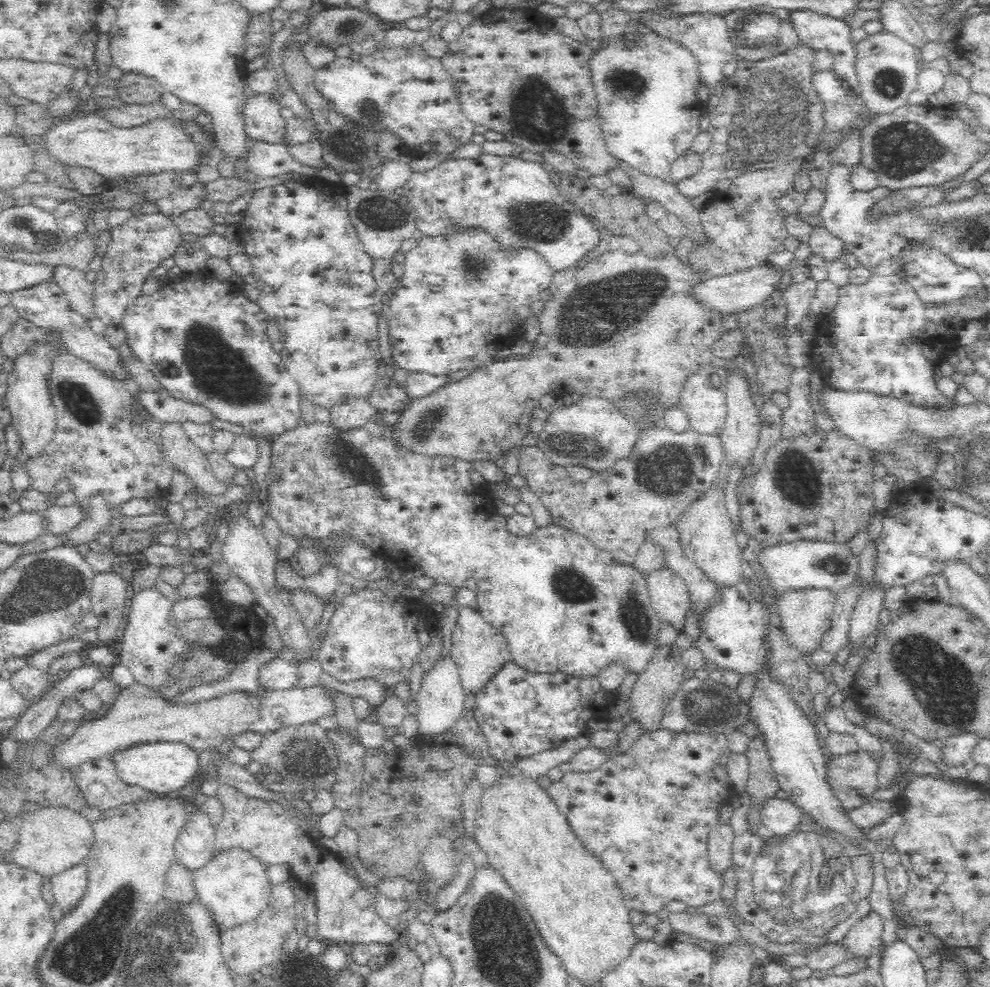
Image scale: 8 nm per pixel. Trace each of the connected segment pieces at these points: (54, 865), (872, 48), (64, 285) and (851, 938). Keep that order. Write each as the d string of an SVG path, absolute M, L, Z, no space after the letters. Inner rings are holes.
M44 806L36 812L28 812L19 828L19 842L17 848L13 851L13 857L19 867L24 867L43 877L53 877L54 874L60 874L76 864L84 862L92 851L92 842L94 842L94 832L92 824L78 812L61 806Z
M886 30L857 43L856 68L862 89L862 102L872 115L891 113L909 102L909 95L918 89L919 61L915 45Z
M60 266L53 276L54 282L62 290L72 311L86 319L96 319L94 301L96 292L90 276L80 269Z
M871 913L861 916L848 932L844 933L842 946L848 958L853 962L858 958L860 962L868 964L866 969L880 966L886 944L882 941L882 916Z

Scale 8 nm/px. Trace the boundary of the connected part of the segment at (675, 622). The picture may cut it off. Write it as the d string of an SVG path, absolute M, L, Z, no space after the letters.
M666 568L651 572L645 578L653 609L660 622L670 625L679 633L683 632L691 604L682 578Z

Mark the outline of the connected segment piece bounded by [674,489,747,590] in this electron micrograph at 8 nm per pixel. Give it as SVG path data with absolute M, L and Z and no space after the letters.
M710 489L706 498L698 498L691 503L675 522L685 555L714 582L721 590L736 588L746 582L741 558L741 550L732 532L732 524L720 491Z

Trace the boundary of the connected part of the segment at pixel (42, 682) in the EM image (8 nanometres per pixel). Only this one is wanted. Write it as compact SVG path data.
M28 665L12 673L11 685L28 700L38 699L54 684L50 672L44 672Z

